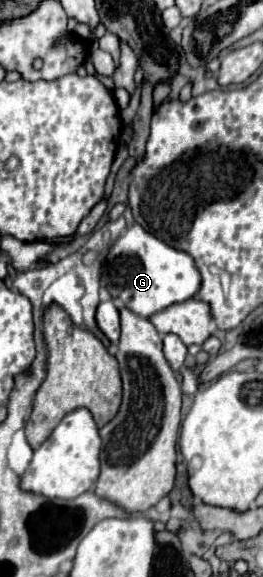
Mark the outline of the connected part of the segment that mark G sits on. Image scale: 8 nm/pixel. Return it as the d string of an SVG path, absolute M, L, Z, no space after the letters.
M135 223L133 227L125 229L109 249L103 281L115 301L141 317L151 317L173 303L191 299L199 291L201 275L191 255L165 245Z

